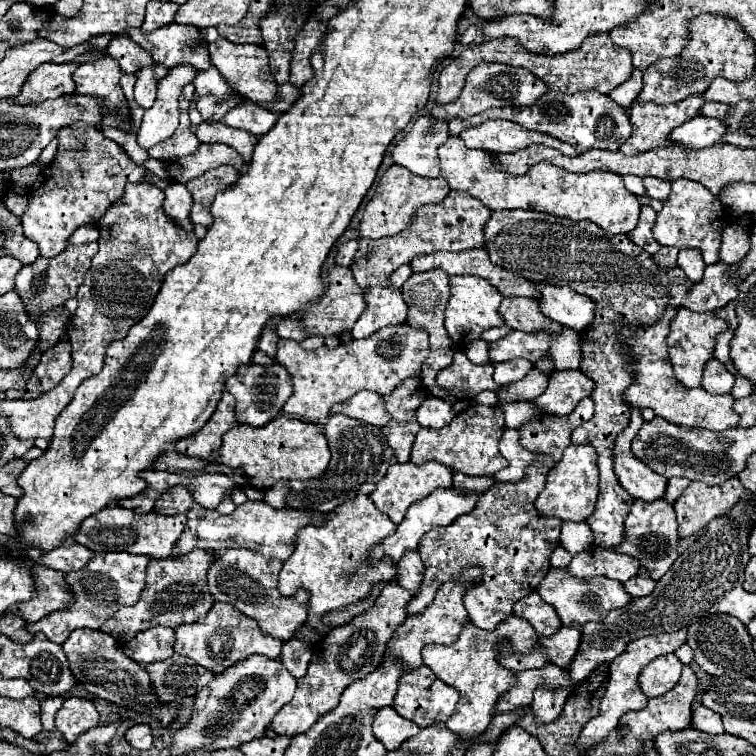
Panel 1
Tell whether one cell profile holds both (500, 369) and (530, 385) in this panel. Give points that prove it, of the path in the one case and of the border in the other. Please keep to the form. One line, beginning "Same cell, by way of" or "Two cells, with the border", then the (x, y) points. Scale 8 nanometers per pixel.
Two cells, with the border (501, 388), (505, 387), (506, 385), (523, 380), (523, 378), (525, 378), (525, 376), (527, 376), (527, 374), (535, 366)

